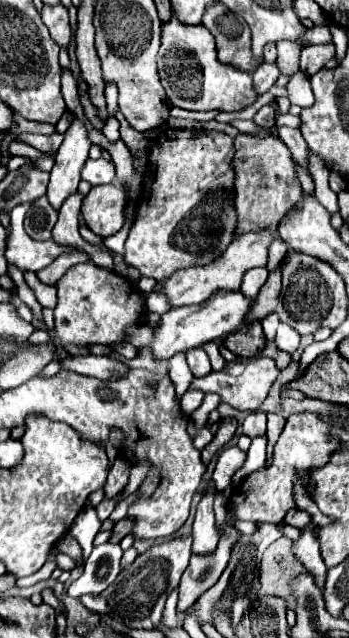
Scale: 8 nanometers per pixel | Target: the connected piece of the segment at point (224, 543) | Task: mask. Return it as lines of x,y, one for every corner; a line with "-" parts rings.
230,515
226,521
226,533
220,535
220,543
216,553
212,555
192,555
188,569
184,571
182,579
180,579
180,599
178,599
178,613
184,613
192,607
192,603
204,593
208,591
218,577
222,575
222,571
228,565
230,559
230,551
234,547
234,539
238,539
238,531
234,529

